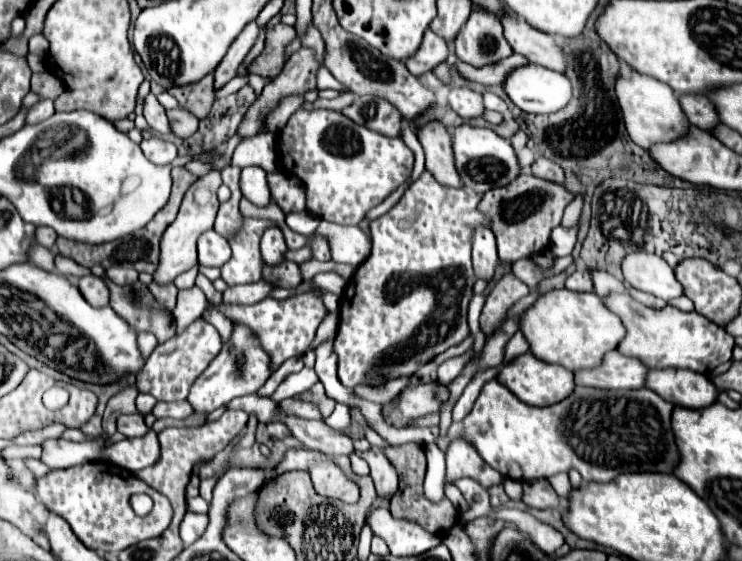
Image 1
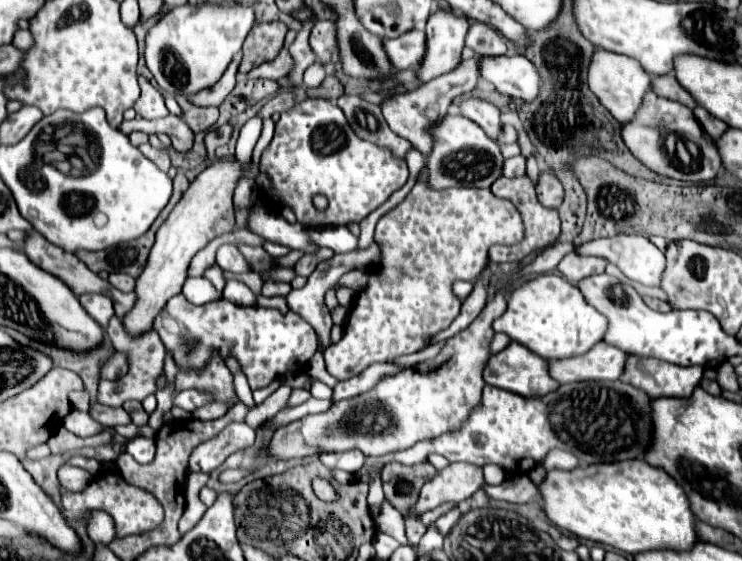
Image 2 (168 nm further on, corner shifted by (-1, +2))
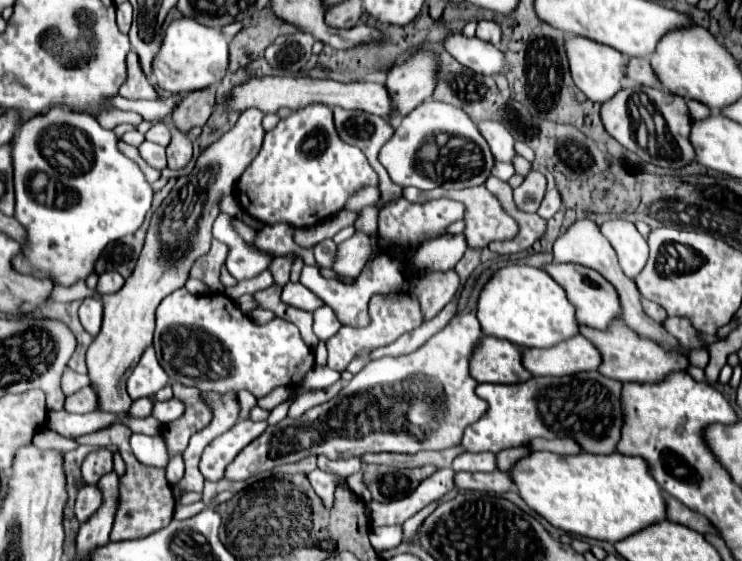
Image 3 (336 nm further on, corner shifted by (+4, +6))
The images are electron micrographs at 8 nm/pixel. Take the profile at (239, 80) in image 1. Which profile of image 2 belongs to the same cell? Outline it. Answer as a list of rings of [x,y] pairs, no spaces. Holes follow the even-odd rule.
[[[283,48],[275,62],[265,62],[265,64],[253,68],[247,76],[249,78],[273,78],[273,80],[281,80],[281,78],[287,76],[291,66],[293,66],[293,58],[291,58],[289,50]]]

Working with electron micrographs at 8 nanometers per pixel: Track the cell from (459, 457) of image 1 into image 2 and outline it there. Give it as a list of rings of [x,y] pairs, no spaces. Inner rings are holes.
[[[453,462],[441,472],[437,472],[437,476],[423,486],[421,496],[417,504],[411,508],[411,512],[423,514],[427,510],[437,508],[443,502],[467,500],[477,490],[481,490],[483,484],[485,478],[481,466],[467,464],[467,462]]]

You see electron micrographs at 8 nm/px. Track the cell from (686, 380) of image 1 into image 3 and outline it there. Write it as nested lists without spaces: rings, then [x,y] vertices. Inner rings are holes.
[[[614,320],[614,324],[610,324],[610,328],[606,330],[580,326],[580,334],[586,336],[592,344],[598,344],[598,352],[602,352],[602,364],[598,366],[598,372],[618,382],[660,382],[668,374],[688,368],[686,356],[678,352],[668,352],[662,346],[658,346],[654,340],[640,338],[622,320]]]

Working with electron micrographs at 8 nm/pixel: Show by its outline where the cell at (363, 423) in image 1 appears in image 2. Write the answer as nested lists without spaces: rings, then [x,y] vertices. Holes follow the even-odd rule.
[[[511,276],[511,280],[507,280],[507,284],[487,302],[469,328],[447,340],[447,346],[435,360],[421,362],[401,374],[387,376],[371,392],[341,400],[323,414],[305,416],[277,428],[269,446],[271,456],[303,458],[325,450],[335,452],[351,448],[359,448],[365,456],[383,456],[457,428],[469,416],[469,410],[479,404],[481,390],[485,386],[481,372],[489,360],[489,342],[493,338],[491,324],[507,310],[507,290],[513,280],[515,276]]]

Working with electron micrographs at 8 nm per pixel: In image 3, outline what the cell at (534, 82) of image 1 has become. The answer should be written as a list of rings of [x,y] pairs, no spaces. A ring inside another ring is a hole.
[[[450,32],[444,38],[444,48],[450,52],[462,66],[480,72],[480,74],[498,74],[504,68],[504,54],[486,44],[484,40],[466,38],[462,32]]]

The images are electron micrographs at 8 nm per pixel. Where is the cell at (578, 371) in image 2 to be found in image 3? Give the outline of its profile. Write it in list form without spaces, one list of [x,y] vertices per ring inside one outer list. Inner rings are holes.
[[[582,334],[556,344],[554,348],[522,348],[522,360],[532,376],[564,376],[596,370],[602,362],[596,346]]]

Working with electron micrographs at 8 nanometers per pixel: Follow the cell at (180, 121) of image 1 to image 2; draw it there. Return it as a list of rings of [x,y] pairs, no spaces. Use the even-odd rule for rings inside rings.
[[[169,114],[167,118],[161,118],[161,120],[145,120],[145,118],[123,120],[119,128],[125,134],[131,134],[135,130],[141,130],[147,134],[165,132],[173,142],[173,148],[179,152],[185,152],[193,146],[193,130],[185,124],[185,120],[181,116],[173,116],[173,114]]]

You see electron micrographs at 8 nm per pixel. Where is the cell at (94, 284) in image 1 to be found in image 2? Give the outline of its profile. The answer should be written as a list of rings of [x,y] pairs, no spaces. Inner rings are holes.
[[[83,294],[81,298],[83,308],[89,312],[91,318],[95,318],[101,326],[107,326],[107,320],[113,314],[113,304],[109,300],[109,296],[103,294]]]

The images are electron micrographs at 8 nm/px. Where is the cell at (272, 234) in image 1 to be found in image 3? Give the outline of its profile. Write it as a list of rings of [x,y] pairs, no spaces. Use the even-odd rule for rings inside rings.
[[[214,240],[210,252],[200,256],[194,262],[194,266],[190,270],[190,276],[202,280],[208,288],[212,288],[210,292],[224,292],[224,286],[220,284],[220,266],[224,264],[226,254],[228,254],[228,246]]]

